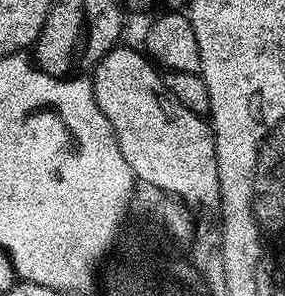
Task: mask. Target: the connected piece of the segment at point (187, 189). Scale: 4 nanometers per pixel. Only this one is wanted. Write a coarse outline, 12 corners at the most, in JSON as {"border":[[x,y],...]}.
{"border":[[141,49],[92,70],[96,104],[139,183],[222,201],[211,123]]}

